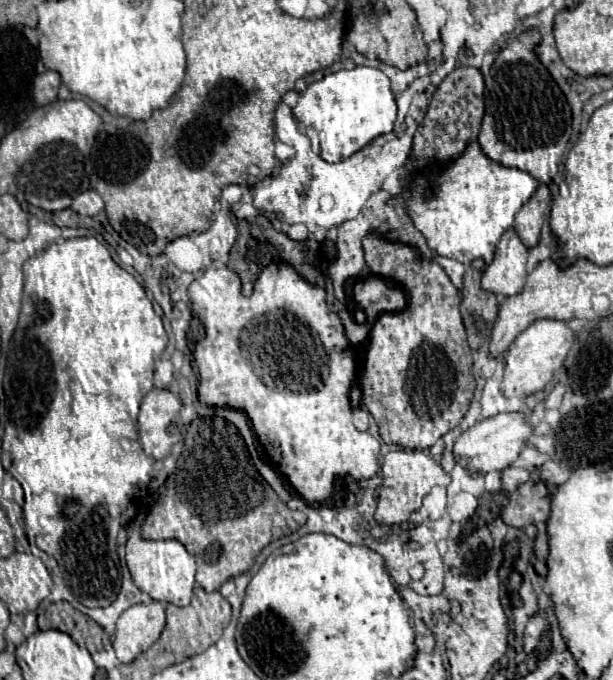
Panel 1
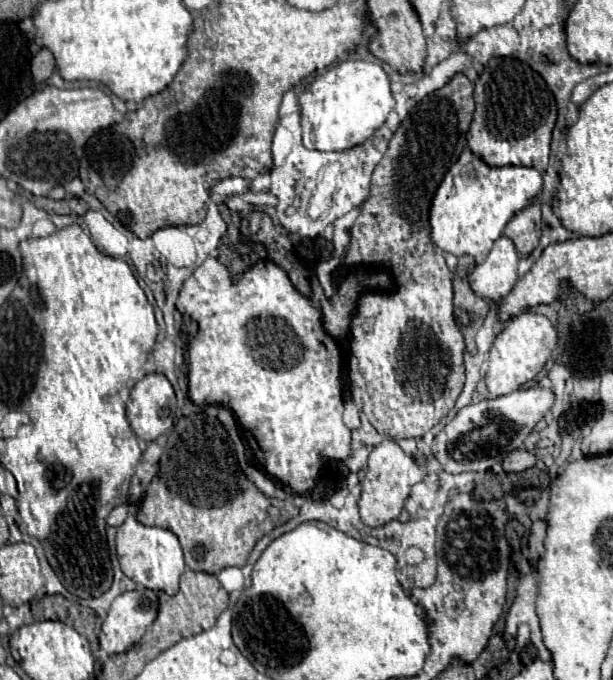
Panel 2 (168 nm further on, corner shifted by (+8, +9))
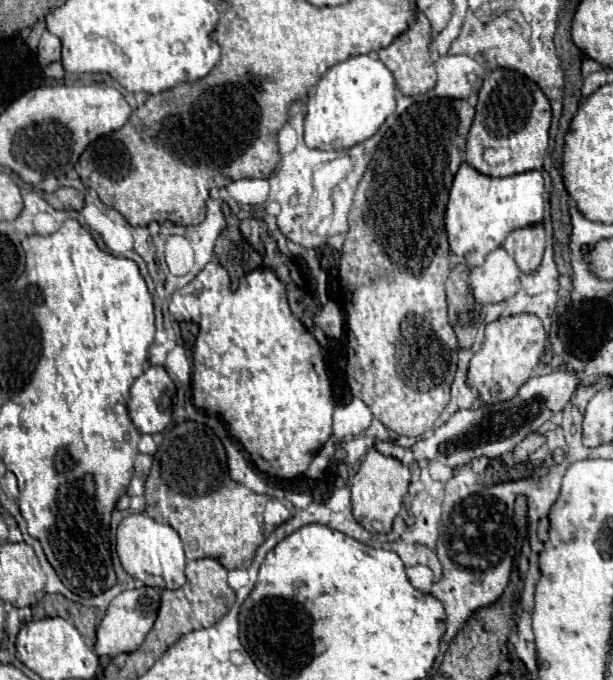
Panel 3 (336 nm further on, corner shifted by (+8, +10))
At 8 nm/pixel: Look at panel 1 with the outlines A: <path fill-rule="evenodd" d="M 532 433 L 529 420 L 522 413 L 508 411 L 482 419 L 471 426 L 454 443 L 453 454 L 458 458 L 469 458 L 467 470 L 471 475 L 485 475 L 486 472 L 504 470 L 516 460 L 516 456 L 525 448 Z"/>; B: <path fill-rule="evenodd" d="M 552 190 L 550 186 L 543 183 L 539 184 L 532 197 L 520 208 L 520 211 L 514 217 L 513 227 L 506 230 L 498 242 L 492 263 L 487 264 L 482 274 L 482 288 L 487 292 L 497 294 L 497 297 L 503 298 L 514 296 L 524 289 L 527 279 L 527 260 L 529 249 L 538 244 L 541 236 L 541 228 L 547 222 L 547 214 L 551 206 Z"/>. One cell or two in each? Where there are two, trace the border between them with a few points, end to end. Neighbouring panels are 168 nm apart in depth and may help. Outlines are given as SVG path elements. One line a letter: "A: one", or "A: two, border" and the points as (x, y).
A: one
B: two, border (513, 227), (519, 239), (528, 249)

